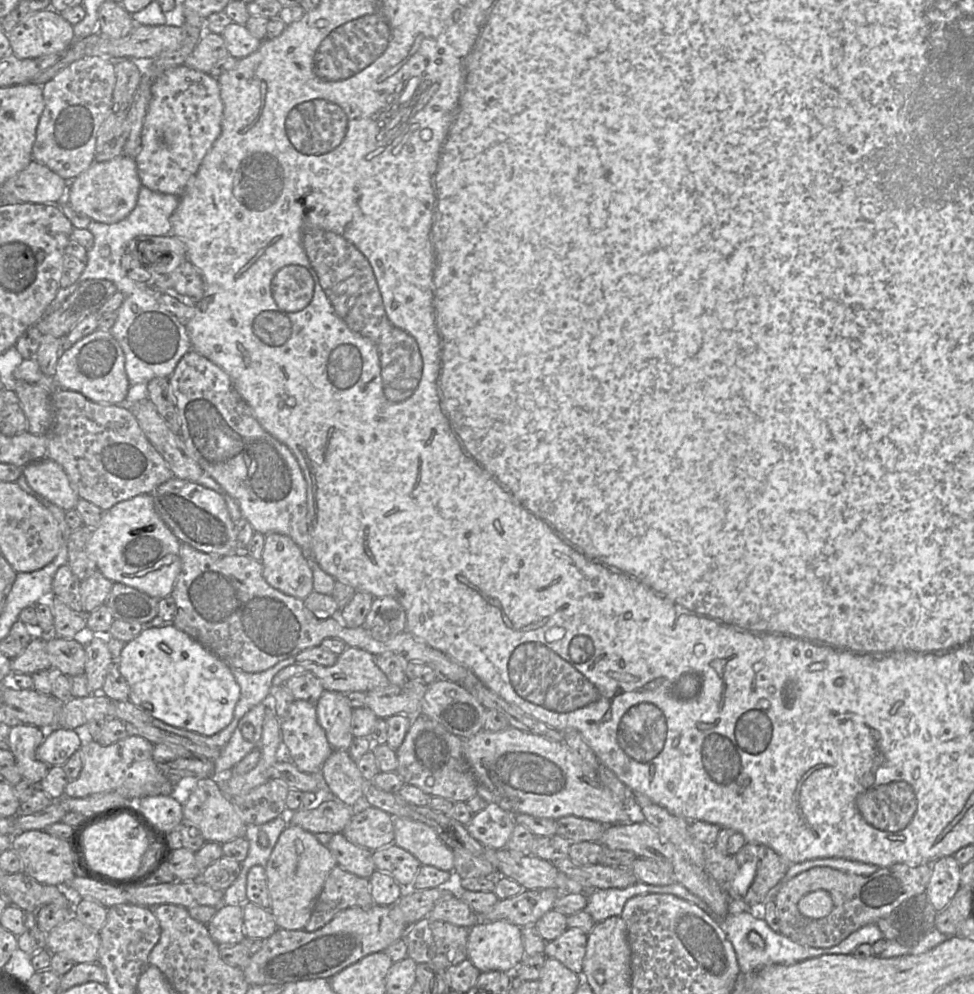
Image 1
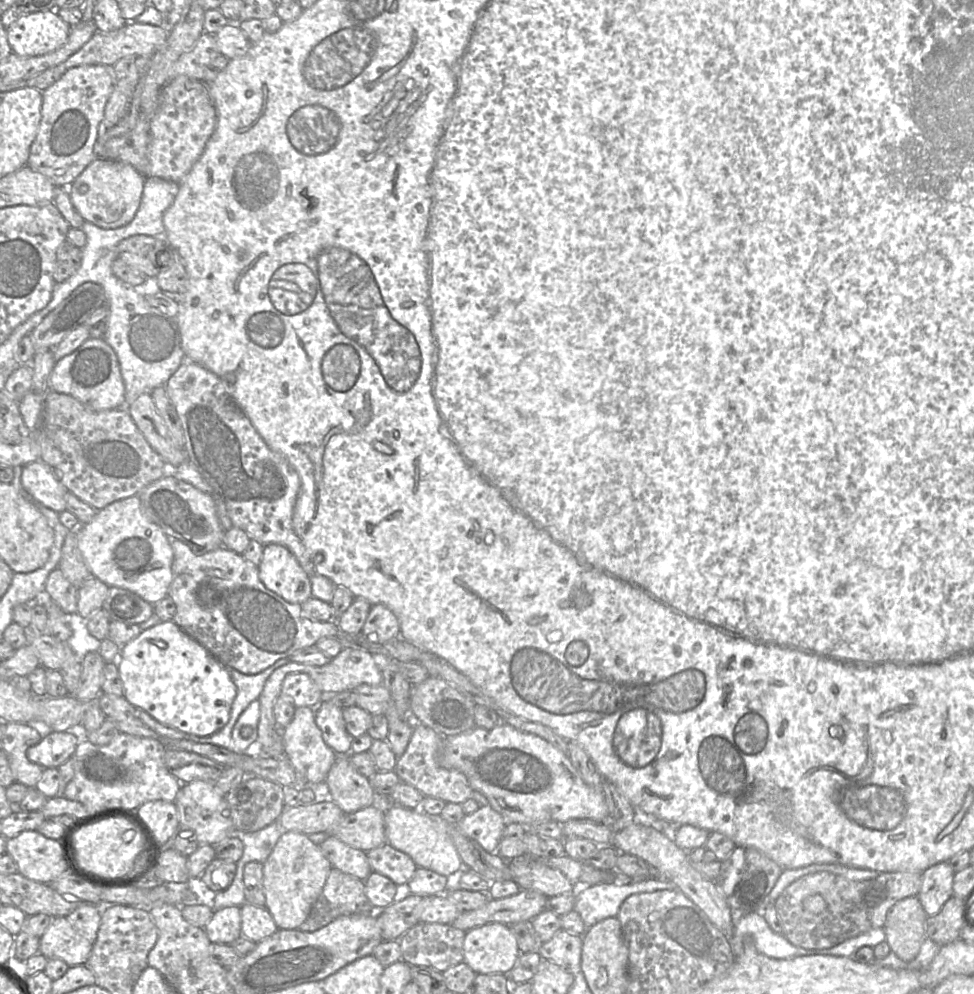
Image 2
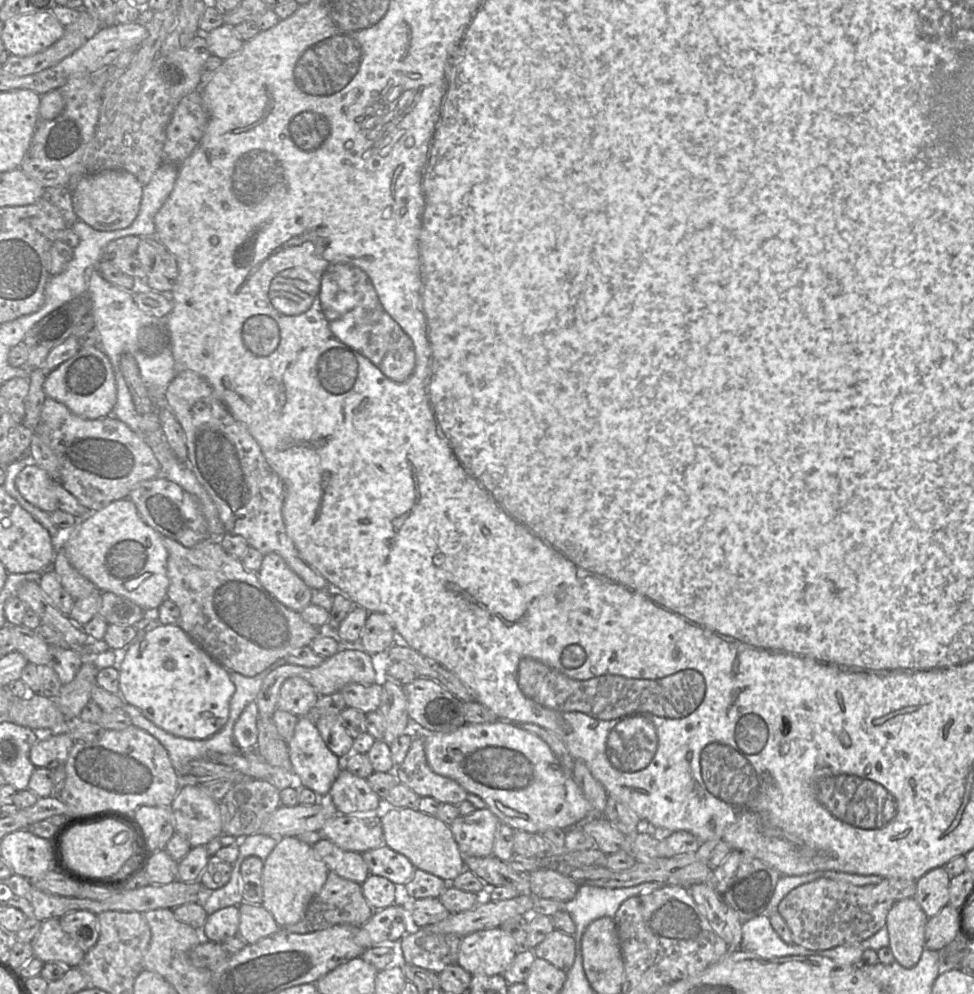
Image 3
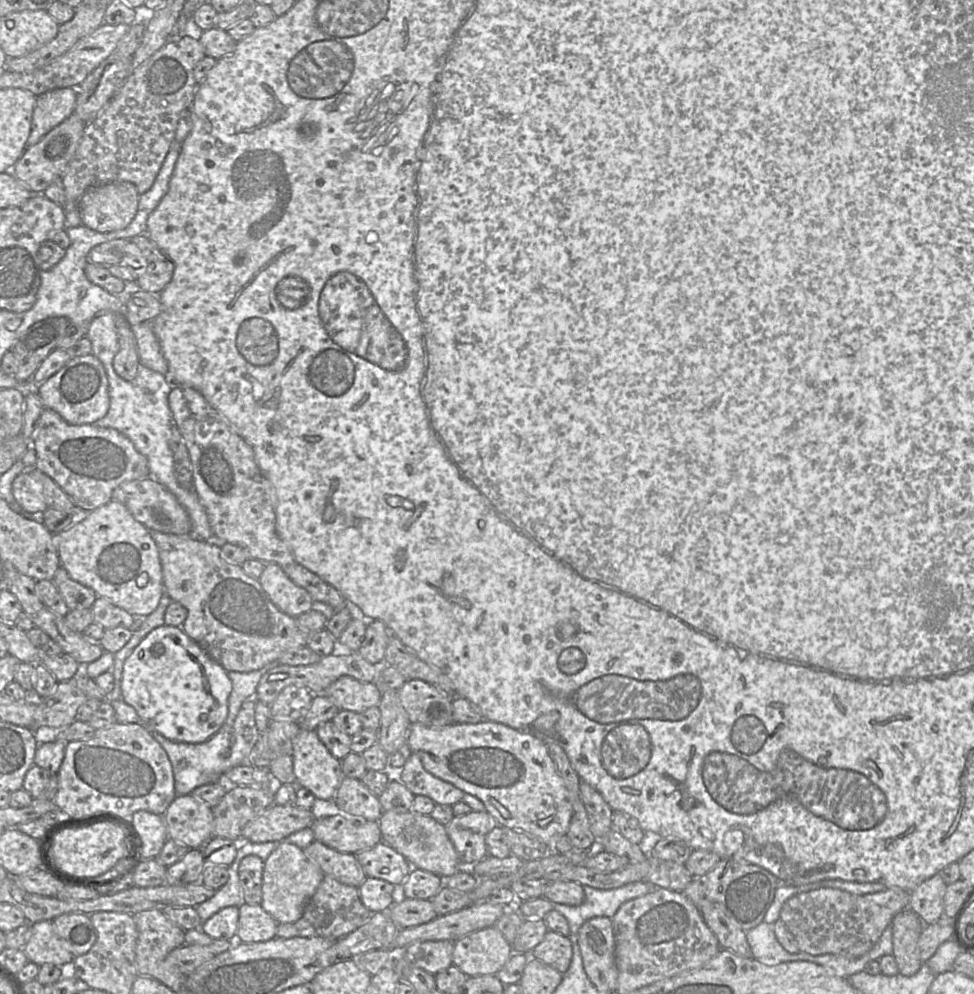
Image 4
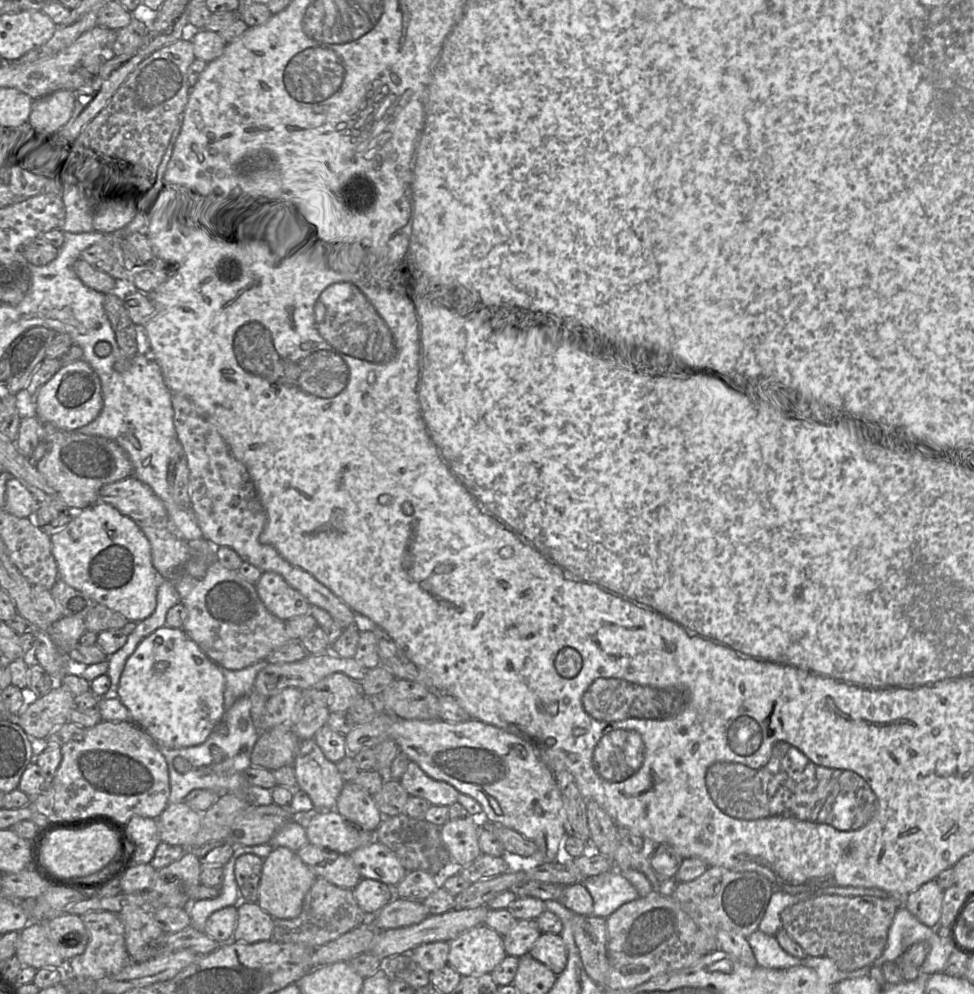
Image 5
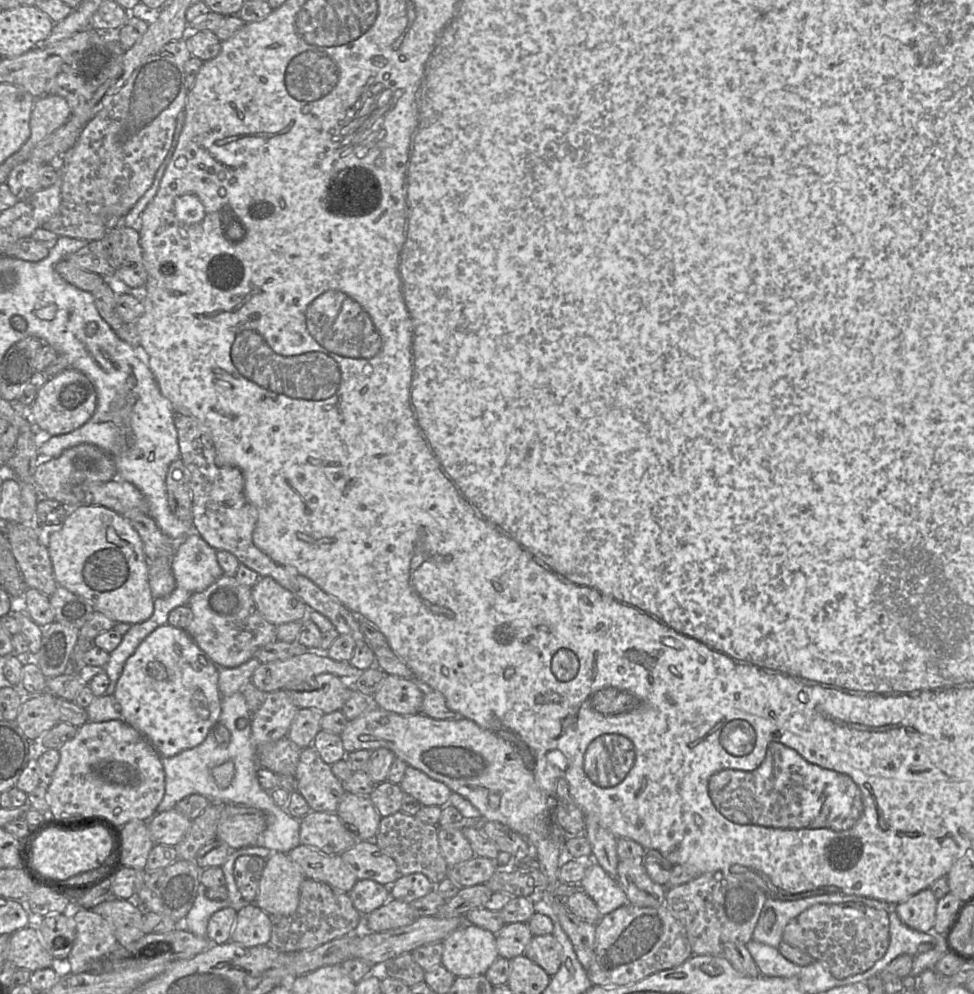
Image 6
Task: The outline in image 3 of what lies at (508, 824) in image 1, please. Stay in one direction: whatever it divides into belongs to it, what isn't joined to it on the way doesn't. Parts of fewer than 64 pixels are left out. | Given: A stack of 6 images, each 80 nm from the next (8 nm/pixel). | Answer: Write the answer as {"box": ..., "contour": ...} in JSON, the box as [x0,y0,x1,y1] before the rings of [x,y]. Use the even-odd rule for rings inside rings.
{"box":[450,807,500,857],"contour":[[[488,807],[476,809],[471,814],[457,817],[450,831],[464,857],[493,855],[496,829],[500,820]]]}

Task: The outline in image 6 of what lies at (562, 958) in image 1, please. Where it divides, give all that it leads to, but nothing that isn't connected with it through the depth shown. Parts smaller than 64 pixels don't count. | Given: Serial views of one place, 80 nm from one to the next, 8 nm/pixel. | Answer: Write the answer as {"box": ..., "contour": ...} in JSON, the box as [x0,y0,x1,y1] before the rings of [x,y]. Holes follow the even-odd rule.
{"box":[524,934,561,977],"contour":[[[552,934],[533,936],[524,955],[543,968],[550,977],[561,966],[560,946]]]}

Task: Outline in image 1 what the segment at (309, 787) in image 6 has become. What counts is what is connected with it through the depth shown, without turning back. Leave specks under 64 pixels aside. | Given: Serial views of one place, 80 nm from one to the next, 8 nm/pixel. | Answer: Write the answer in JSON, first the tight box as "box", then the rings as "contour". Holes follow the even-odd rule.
{"box":[280,699,333,773],"contour":[[[295,699],[289,706],[286,715],[280,719],[281,740],[287,746],[291,762],[302,772],[320,773],[326,759],[333,752],[324,729],[317,720],[315,703]]]}

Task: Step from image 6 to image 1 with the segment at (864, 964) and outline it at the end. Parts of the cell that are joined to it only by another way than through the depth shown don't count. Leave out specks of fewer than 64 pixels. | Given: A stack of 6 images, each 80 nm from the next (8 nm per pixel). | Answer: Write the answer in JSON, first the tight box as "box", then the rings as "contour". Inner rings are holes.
{"box":[775,863,932,946],"contour":[[[897,863],[879,867],[870,875],[850,874],[825,866],[805,870],[786,882],[775,896],[780,933],[803,946],[836,946],[861,927],[876,924],[878,920],[886,918],[907,899],[926,892],[932,874],[931,865],[911,866]],[[816,890],[827,891],[833,901],[830,914],[819,919],[806,917],[798,909],[799,900]]]}

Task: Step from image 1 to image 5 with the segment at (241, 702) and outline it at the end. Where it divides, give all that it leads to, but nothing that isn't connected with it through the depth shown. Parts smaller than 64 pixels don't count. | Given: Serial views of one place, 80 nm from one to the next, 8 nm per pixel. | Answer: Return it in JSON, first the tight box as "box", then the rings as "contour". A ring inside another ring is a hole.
{"box":[220,660,268,714],"contour":[[[266,660],[259,661],[242,670],[232,671],[220,667],[225,679],[224,714],[241,697],[248,696],[254,689],[257,674],[268,664]]]}

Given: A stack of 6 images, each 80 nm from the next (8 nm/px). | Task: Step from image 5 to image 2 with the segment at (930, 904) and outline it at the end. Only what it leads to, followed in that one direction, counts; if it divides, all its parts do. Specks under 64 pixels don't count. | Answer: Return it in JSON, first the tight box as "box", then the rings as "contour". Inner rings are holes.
{"box":[917,861,955,917],"contour":[[[948,861],[939,862],[923,871],[917,896],[928,917],[937,914],[953,896],[954,875],[955,872]]]}

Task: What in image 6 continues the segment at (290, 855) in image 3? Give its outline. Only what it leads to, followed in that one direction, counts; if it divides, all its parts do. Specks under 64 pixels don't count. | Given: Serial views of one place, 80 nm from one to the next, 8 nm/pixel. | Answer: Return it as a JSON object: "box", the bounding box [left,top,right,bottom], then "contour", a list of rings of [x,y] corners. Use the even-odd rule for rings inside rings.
{"box":[255,852,305,915],"contour":[[[272,852],[260,879],[255,904],[268,915],[292,915],[299,904],[299,891],[305,876],[287,854]]]}

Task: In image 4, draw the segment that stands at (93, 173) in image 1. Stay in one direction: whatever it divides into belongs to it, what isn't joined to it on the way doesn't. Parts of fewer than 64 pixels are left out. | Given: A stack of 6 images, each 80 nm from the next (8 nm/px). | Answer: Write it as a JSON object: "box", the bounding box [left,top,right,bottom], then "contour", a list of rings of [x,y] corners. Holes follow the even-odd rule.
{"box":[79,181,139,233],"contour":[[[125,181],[91,187],[79,203],[82,223],[101,233],[123,230],[137,213],[139,196],[136,187]]]}

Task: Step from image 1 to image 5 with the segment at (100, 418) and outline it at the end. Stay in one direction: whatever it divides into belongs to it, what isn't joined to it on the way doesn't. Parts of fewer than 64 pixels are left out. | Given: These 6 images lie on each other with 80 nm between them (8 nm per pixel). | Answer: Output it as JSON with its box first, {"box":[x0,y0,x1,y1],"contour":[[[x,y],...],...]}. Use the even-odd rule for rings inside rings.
{"box":[36,424,133,512],"contour":[[[43,424],[42,440],[49,444],[49,448],[36,468],[67,507],[76,512],[97,503],[102,486],[133,475],[133,466],[126,452],[110,439],[61,431]]]}

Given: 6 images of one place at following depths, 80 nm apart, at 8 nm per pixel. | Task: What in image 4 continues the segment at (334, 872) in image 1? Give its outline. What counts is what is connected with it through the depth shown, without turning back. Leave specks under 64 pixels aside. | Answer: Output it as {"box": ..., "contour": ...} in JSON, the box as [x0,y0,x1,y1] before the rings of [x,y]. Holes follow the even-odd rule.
{"box":[276,875,372,941],"contour":[[[325,875],[307,903],[302,917],[293,923],[278,923],[276,937],[284,939],[322,937],[336,941],[364,925],[371,914],[372,912],[362,903],[357,887],[342,884],[333,877]]]}

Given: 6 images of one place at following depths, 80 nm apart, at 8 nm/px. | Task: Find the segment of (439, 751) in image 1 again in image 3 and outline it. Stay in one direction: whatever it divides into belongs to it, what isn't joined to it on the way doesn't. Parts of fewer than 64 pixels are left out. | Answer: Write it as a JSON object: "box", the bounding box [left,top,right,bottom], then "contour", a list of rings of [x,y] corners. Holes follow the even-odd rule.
{"box":[394,736,468,805],"contour":[[[414,736],[404,761],[395,767],[394,774],[399,783],[420,797],[432,797],[442,804],[459,805],[468,795],[459,783],[436,774],[430,768],[424,750],[424,738],[421,736]]]}

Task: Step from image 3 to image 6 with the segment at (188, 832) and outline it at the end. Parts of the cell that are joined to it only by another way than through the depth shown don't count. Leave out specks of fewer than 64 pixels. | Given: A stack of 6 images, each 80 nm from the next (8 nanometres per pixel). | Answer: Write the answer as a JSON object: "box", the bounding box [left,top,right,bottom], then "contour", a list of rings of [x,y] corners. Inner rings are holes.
{"box":[148,808,191,846],"contour":[[[172,808],[155,813],[148,821],[148,829],[155,844],[175,846],[185,836],[191,821]]]}

